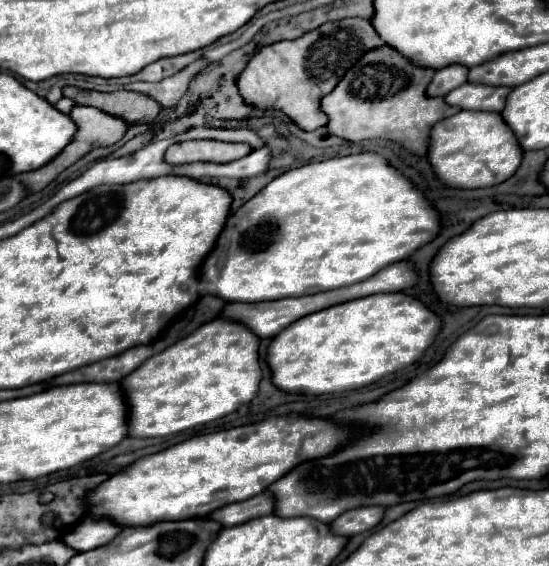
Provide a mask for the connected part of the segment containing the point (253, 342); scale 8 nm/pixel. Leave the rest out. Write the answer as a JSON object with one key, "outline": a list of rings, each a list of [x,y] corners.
{"outline":[[[215,318],[215,322],[207,322],[207,326],[199,326],[195,334],[181,338],[171,344],[163,352],[151,356],[145,364],[141,364],[135,372],[121,380],[121,386],[129,404],[129,422],[131,434],[135,438],[149,436],[167,436],[175,434],[199,424],[213,422],[225,414],[231,414],[241,404],[251,402],[259,392],[259,382],[263,378],[259,364],[259,342],[261,338],[243,322],[231,318]]]}

